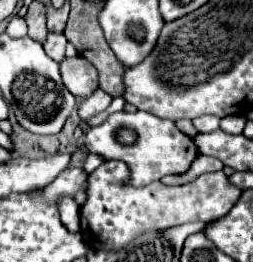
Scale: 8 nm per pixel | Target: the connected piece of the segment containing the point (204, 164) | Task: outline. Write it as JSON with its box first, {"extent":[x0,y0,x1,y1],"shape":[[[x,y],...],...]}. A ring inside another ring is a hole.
{"extent":[162,154,224,184],"shape":[[[198,154],[196,162],[192,162],[192,166],[188,168],[188,172],[184,172],[180,176],[164,176],[162,182],[164,184],[186,184],[186,182],[192,182],[202,172],[216,172],[216,170],[222,170],[222,168],[224,168],[224,164],[218,158]]]}

